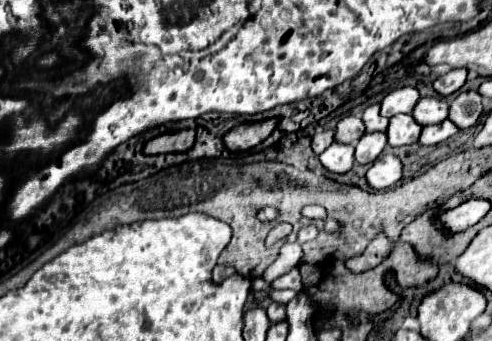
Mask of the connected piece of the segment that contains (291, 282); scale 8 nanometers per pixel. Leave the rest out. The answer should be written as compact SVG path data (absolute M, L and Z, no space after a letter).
M295 266L291 272L287 272L285 276L277 278L275 282L271 283L271 287L274 290L291 289L300 292L303 288L303 282L301 282L301 272L299 272L299 268Z

